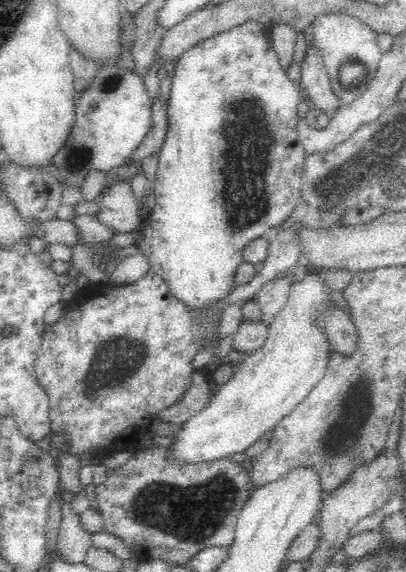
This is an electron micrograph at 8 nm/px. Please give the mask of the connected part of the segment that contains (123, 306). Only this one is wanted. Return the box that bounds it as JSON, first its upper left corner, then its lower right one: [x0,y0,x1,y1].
[35,270,205,456]

